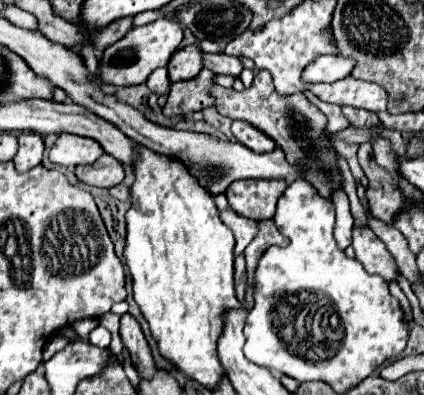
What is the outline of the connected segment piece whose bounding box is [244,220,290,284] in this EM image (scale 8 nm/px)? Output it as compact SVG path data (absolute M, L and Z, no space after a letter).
M258 220L258 232L256 238L248 244L248 248L244 250L246 256L246 264L248 264L248 284L252 284L252 272L254 272L254 264L258 262L258 256L268 248L268 246L288 246L290 240L286 236L280 234L280 230L276 228L274 220Z

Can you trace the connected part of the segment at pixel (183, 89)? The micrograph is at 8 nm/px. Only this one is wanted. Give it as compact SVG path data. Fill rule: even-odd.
M204 68L196 78L184 80L184 82L174 82L164 106L166 116L176 116L176 114L192 114L198 112L200 108L212 106L214 96L210 94L210 88L216 84L214 82L216 74Z

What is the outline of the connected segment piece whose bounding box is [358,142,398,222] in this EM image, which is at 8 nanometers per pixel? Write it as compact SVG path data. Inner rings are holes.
M368 142L360 144L358 162L370 182L366 190L366 198L370 202L372 216L392 222L394 212L398 212L398 186L394 184L394 180L390 180L384 168L378 168L378 164L372 158L372 148Z

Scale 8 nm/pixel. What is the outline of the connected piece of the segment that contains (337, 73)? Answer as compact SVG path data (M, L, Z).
M340 54L332 56L318 56L314 58L302 72L302 80L308 84L318 84L318 82L334 82L340 78L346 78L354 68L354 60L344 58Z

